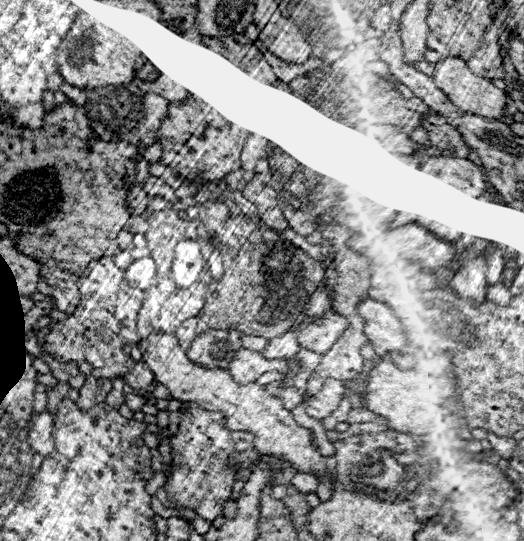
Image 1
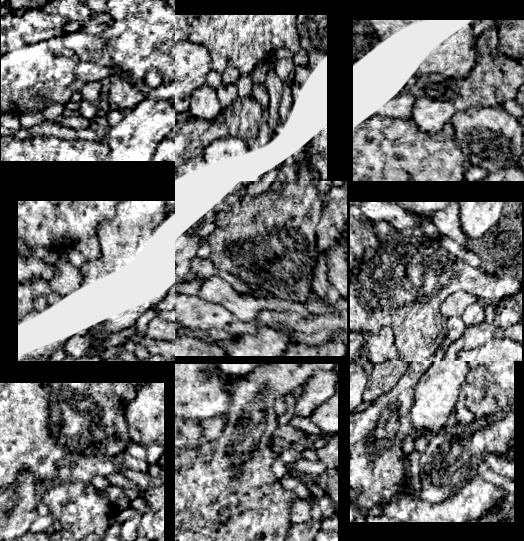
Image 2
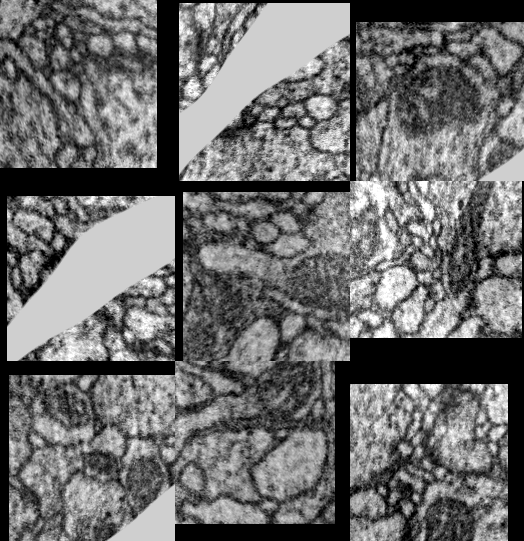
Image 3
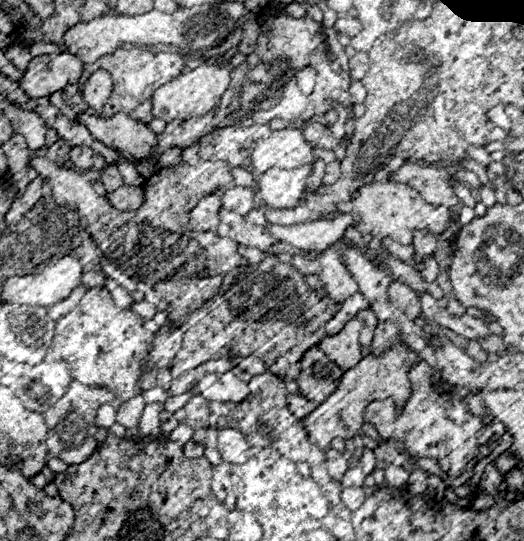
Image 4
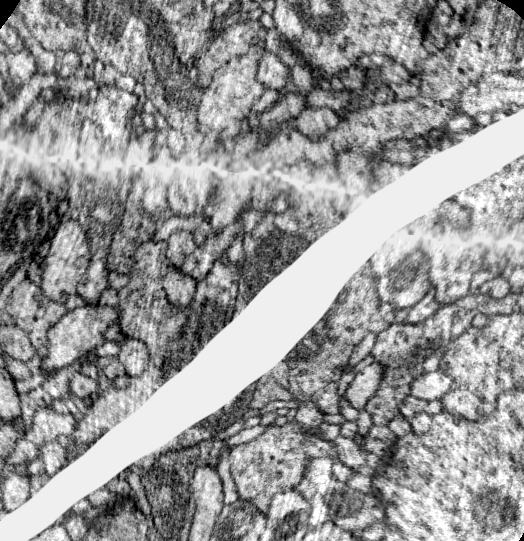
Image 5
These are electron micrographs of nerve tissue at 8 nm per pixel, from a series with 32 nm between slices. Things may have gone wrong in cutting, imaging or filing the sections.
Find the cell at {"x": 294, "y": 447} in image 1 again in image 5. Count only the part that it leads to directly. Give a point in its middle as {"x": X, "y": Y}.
{"x": 455, "y": 266}

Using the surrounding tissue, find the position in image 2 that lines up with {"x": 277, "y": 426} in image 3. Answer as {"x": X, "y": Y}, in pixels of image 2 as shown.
{"x": 454, "y": 425}

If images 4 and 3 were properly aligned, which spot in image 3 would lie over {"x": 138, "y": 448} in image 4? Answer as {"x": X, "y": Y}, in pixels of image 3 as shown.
{"x": 227, "y": 140}

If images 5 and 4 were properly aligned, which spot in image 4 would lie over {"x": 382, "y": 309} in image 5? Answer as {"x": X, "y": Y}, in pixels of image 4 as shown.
{"x": 294, "y": 366}

